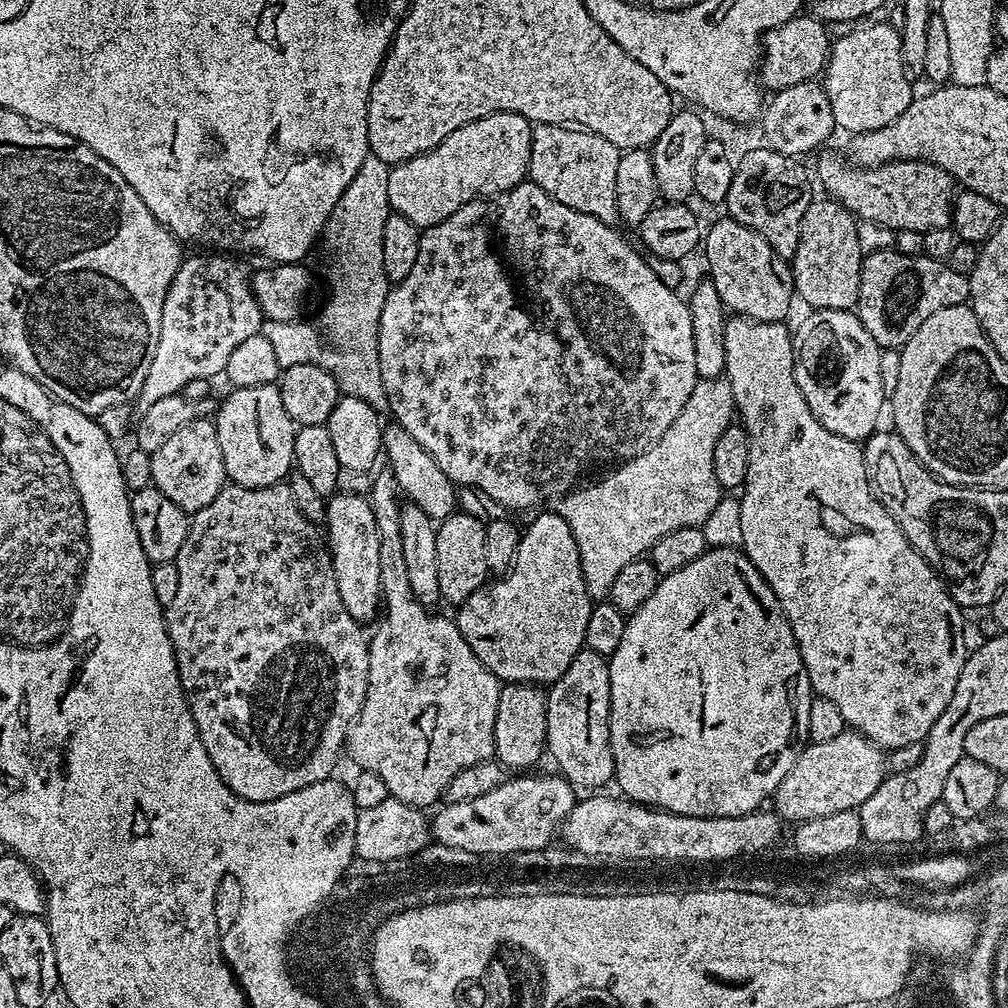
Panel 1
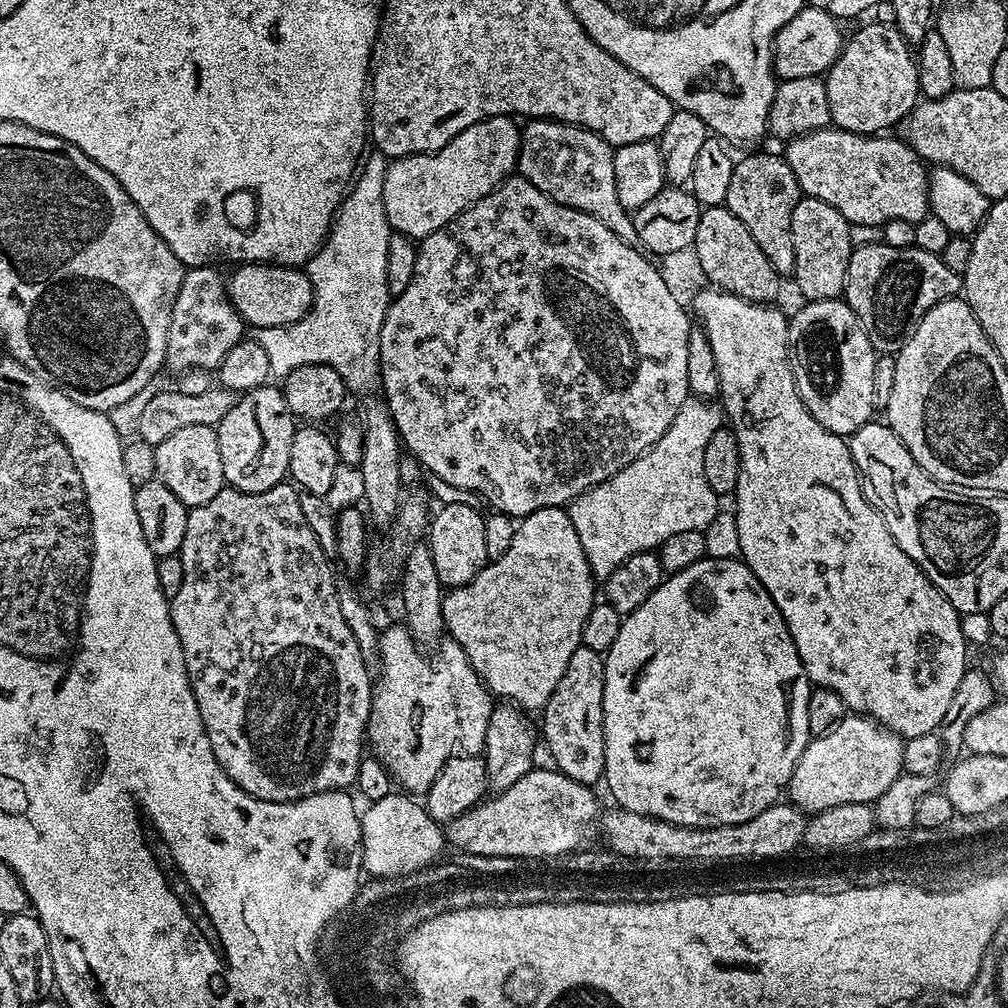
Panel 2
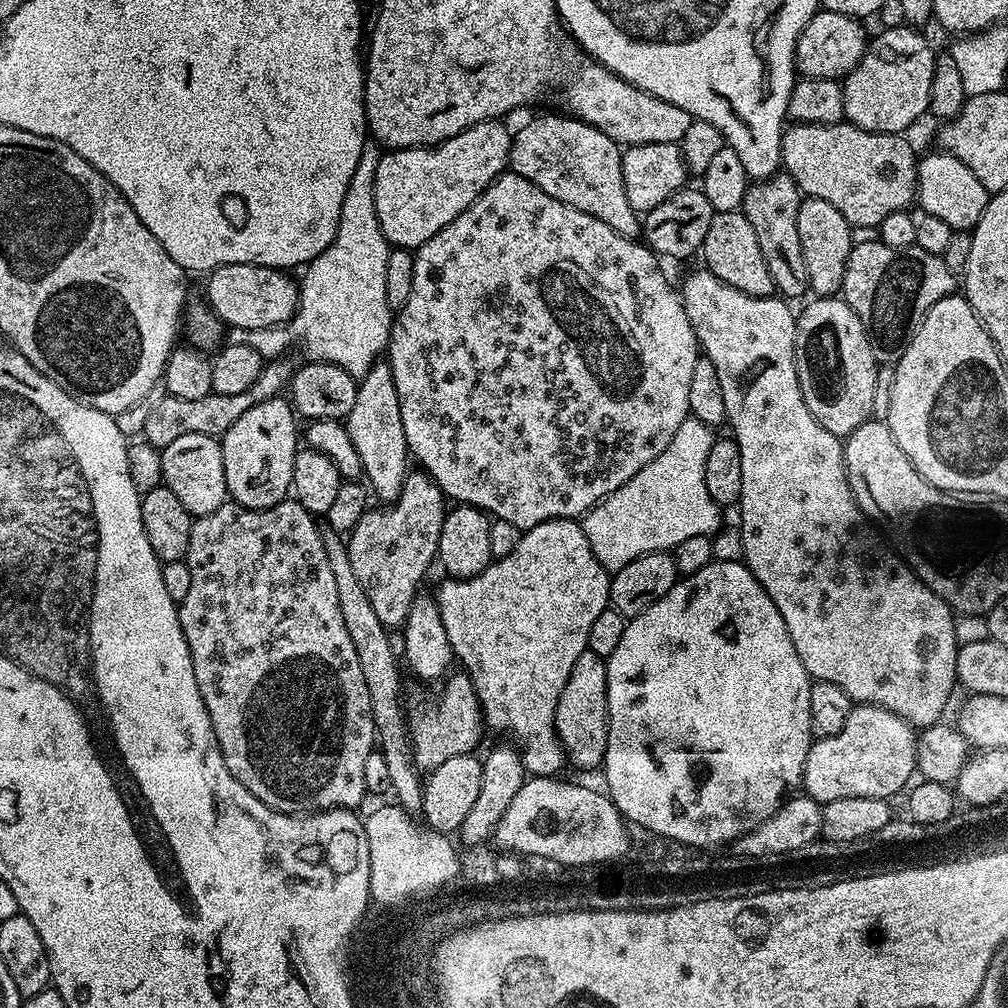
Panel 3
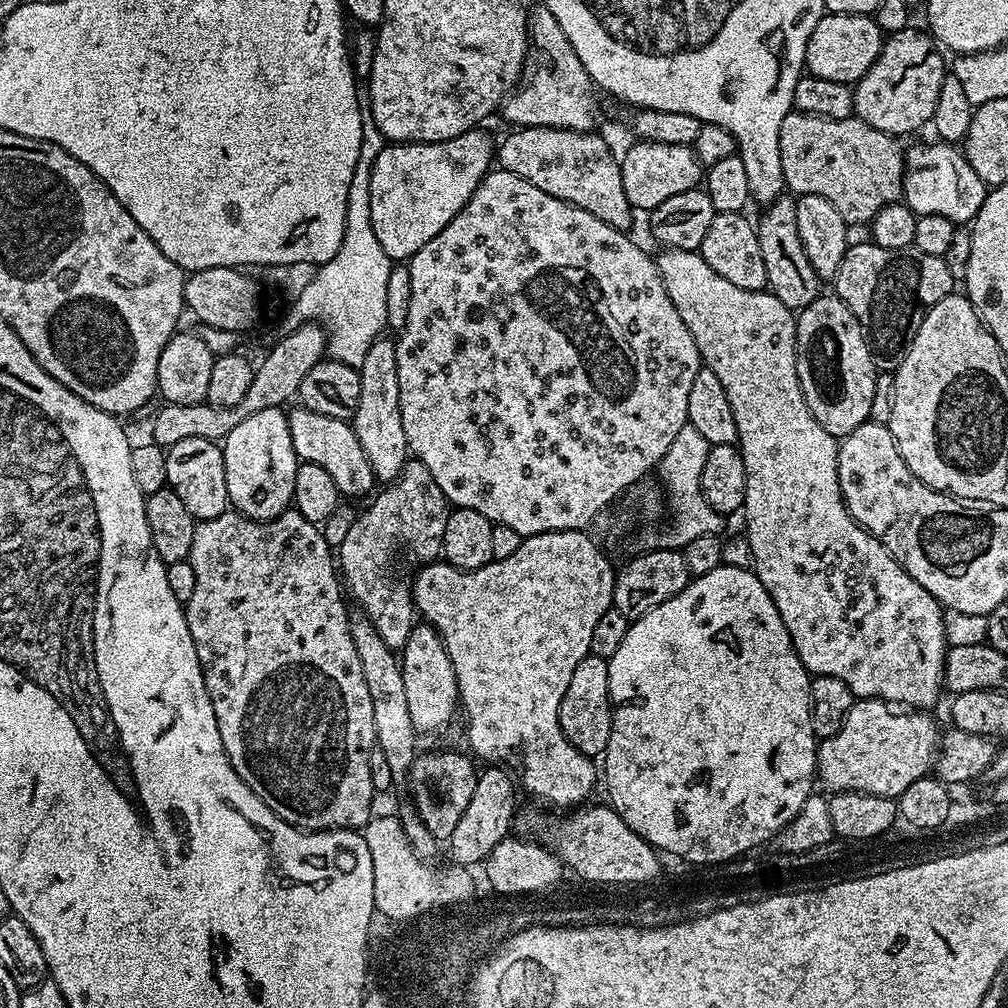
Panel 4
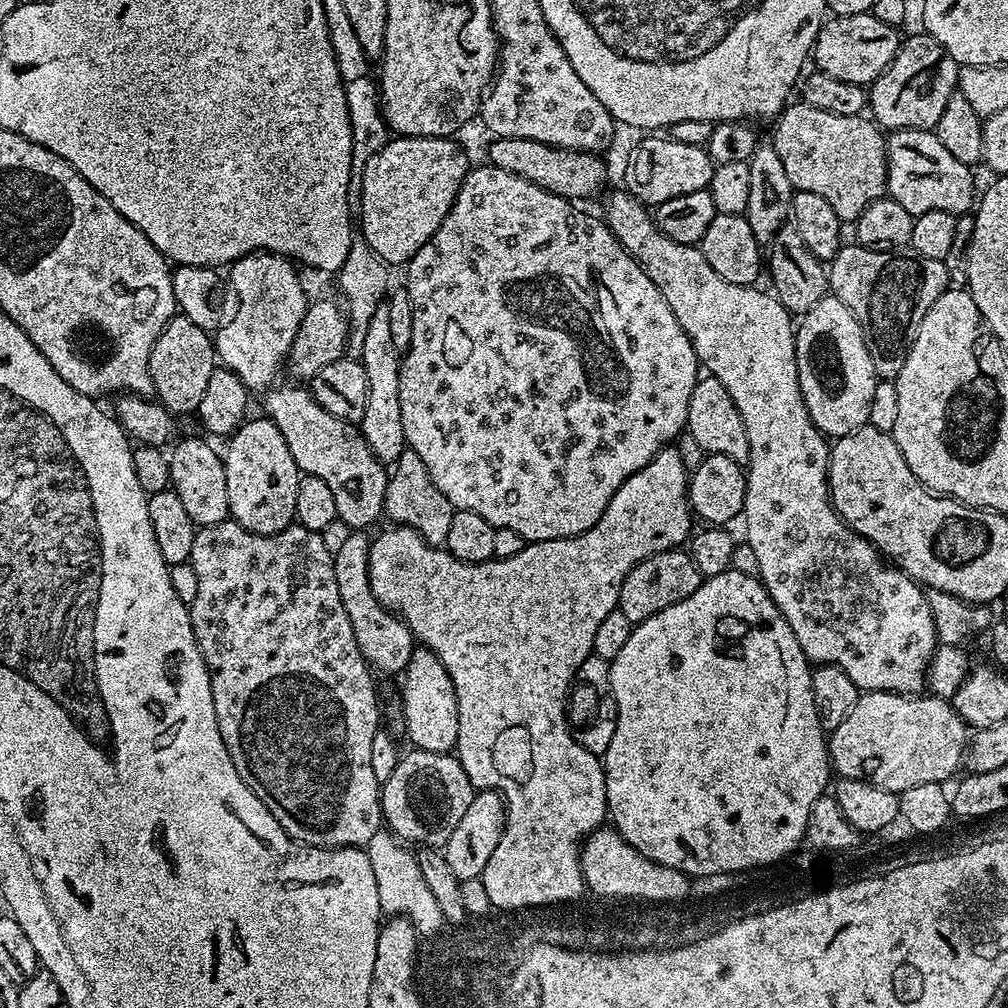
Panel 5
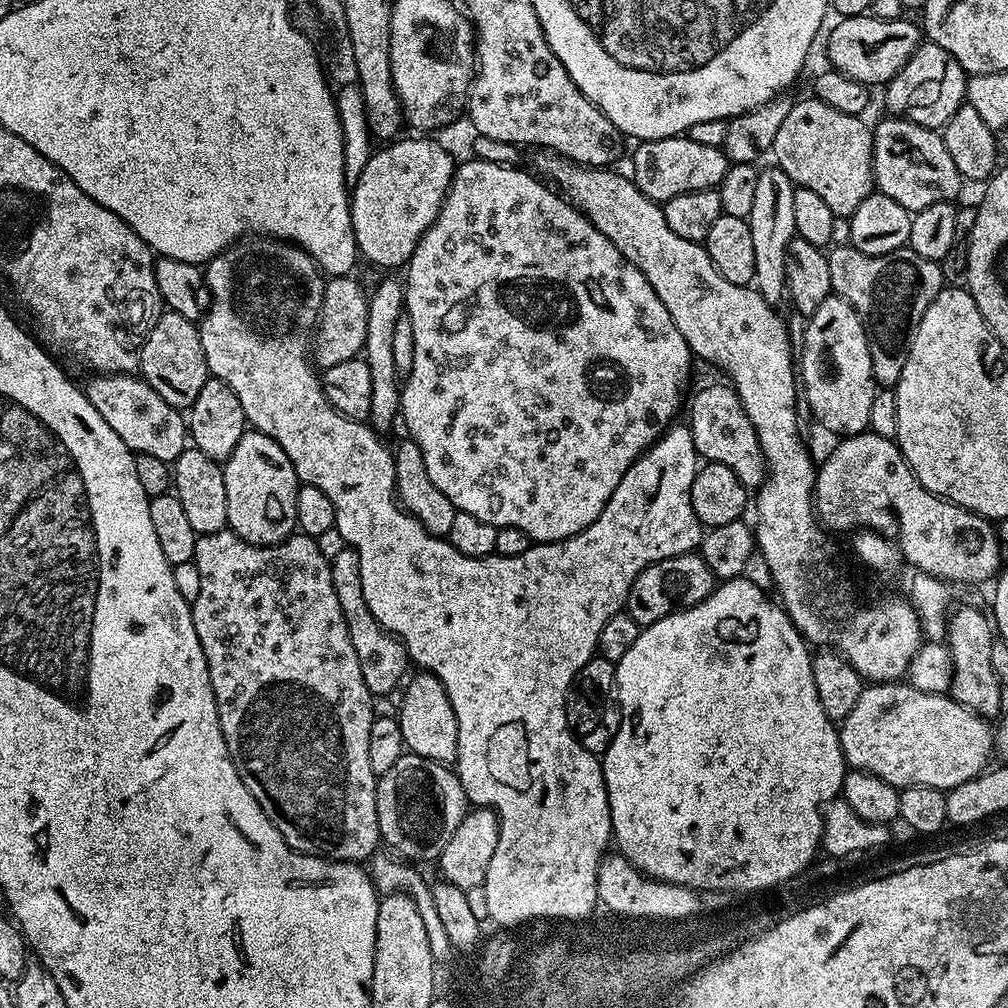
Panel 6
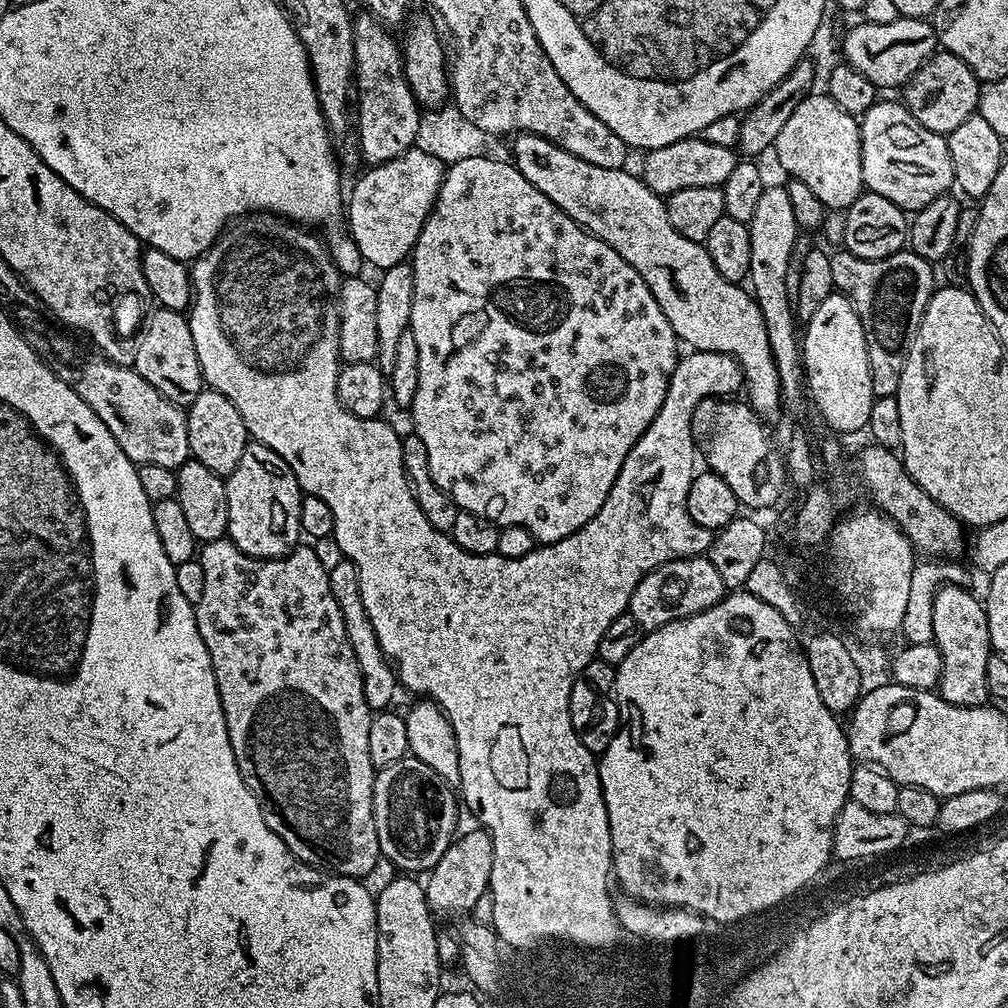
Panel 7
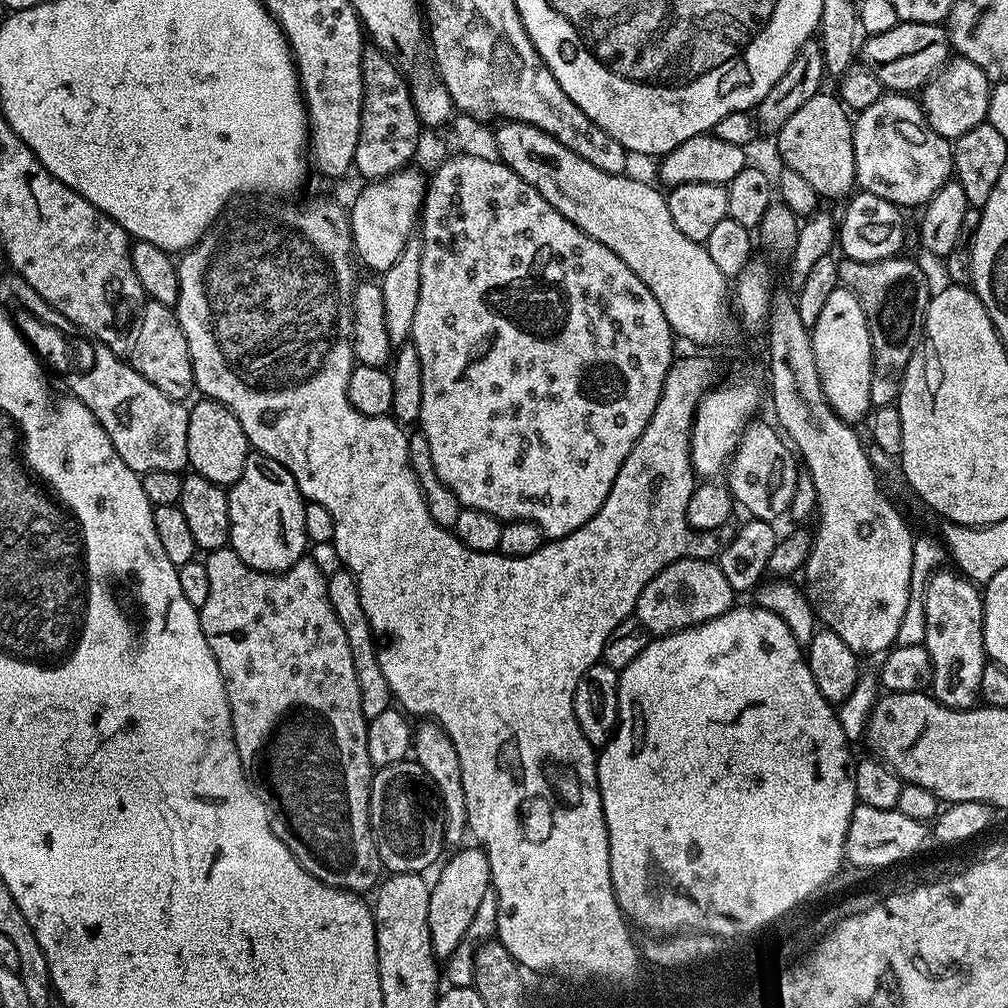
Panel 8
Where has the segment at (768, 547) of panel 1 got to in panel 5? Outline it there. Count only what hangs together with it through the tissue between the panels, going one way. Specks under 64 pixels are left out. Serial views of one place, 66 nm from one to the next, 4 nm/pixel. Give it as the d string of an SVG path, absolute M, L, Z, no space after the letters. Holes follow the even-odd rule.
M619 191L608 200L608 216L606 215L608 228L619 238L621 246L640 263L642 270L650 278L650 282L654 282L654 286L658 286L658 290L662 294L662 298L666 298L670 310L674 310L674 318L678 318L682 330L692 340L692 345L696 351L696 359L702 365L703 371L711 374L714 378L718 378L718 382L722 382L722 386L726 386L730 398L734 398L734 406L738 406L738 414L742 414L742 426L746 426L746 442L750 442L750 450L746 461L748 485L746 486L746 498L744 499L742 513L742 521L744 520L745 526L748 527L746 542L758 558L758 570L760 571L758 579L770 594L770 598L778 606L782 618L786 618L786 622L790 622L790 630L794 634L794 638L798 638L798 646L802 646L802 654L806 654L806 658L813 665L836 664L842 670L846 670L850 682L854 682L854 686L858 686L864 692L896 692L900 696L923 693L928 679L928 667L932 661L932 655L936 653L938 647L935 622L931 616L925 589L917 584L911 576L906 575L895 564L885 559L882 553L866 537L859 536L836 513L836 508L832 505L832 497L828 495L830 444L824 433L817 428L816 423L808 417L808 411L800 393L798 366L796 365L796 328L794 327L792 313L781 306L779 300L771 291L763 292L760 286L726 282L726 278L714 274L710 262L706 262L706 258L701 254L699 247L691 244L679 244L666 234L662 234L654 223L653 213L645 205L635 200L628 191Z

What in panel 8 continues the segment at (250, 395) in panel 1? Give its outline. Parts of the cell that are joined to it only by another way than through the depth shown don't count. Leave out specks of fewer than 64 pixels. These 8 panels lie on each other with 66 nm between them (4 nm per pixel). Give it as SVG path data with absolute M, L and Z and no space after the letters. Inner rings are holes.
M253 451L246 458L246 466L242 466L242 474L236 484L227 489L228 494L228 538L233 552L237 552L250 566L259 572L284 572L290 566L294 566L305 555L310 541L304 529L304 506L305 499L300 495L298 486L286 470L274 458L263 456L261 452Z

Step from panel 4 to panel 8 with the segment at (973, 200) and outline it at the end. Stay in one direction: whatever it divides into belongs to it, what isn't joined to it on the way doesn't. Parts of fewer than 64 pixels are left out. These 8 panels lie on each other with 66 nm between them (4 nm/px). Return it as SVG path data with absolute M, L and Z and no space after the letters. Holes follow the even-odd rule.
M885 94L855 117L852 129L856 183L861 189L897 206L923 206L953 175L953 145L927 127L924 110L908 94Z

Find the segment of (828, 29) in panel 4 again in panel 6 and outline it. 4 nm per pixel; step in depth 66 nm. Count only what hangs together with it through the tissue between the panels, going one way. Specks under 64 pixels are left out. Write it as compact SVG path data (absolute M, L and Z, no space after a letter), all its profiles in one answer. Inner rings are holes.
M865 14L846 16L837 21L828 36L828 60L832 63L829 65L835 71L869 86L887 85L894 74L910 62L914 50L922 43L921 29L917 25L915 28L907 18L883 21L882 18Z

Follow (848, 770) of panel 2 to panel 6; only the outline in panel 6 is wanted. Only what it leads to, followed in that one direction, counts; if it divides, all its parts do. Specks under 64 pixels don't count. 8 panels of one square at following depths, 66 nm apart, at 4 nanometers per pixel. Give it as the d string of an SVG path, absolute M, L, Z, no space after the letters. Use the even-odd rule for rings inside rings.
M872 682L862 690L854 710L839 725L840 746L845 765L869 772L896 788L930 786L947 790L970 782L989 767L994 756L994 728L985 717L971 712L948 694L926 694L907 682Z

